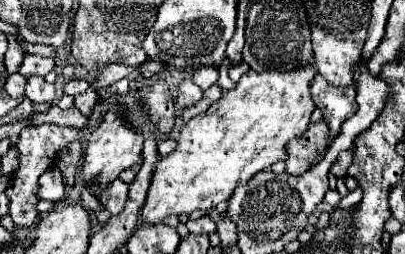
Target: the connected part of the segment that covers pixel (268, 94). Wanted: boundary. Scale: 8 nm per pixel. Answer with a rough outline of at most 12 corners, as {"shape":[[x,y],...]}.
{"shape":[[316,67],[248,71],[180,131],[144,223],[226,201],[286,159]]}

